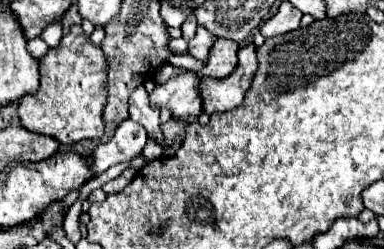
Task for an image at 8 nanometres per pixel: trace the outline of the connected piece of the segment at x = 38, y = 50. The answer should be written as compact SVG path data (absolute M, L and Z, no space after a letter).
M34 38L34 40L28 40L28 48L26 50L28 50L30 56L34 56L36 60L40 60L46 54L48 46L46 46L46 42L42 42L42 38Z

